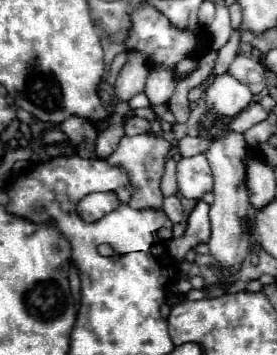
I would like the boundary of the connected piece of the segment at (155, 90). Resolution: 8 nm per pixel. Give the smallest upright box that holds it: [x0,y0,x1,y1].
[145,65,175,107]

